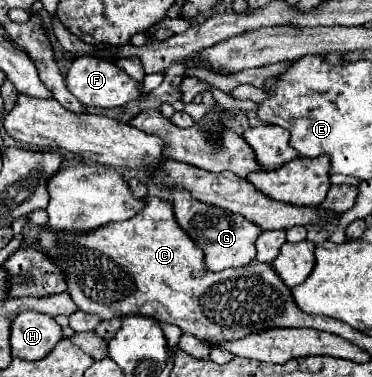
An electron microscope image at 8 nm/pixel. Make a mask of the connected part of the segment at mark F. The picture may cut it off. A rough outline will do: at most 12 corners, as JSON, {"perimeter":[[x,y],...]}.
{"perimeter":[[80,56],[66,72],[84,106],[116,108],[142,96],[142,82],[112,60]]}

